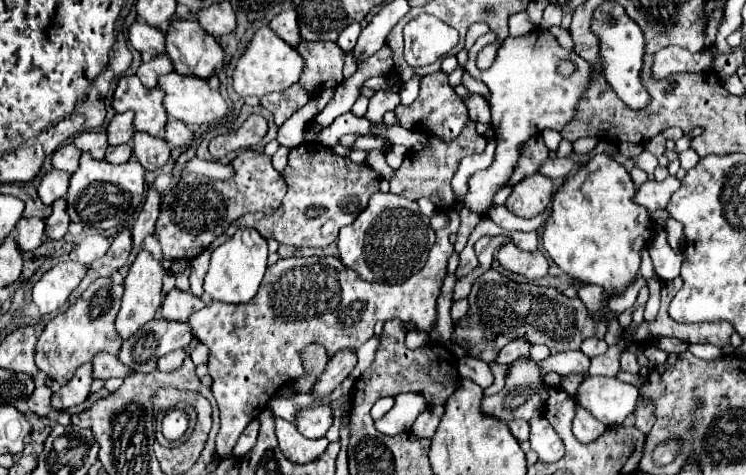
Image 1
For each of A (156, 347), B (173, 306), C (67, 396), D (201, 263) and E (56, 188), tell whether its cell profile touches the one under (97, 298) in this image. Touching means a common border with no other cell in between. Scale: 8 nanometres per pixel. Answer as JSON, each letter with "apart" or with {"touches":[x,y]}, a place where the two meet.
{"A":{"touches":[121,348]},"B":"apart","C":{"touches":[75,372]},"D":"apart","E":"apart"}

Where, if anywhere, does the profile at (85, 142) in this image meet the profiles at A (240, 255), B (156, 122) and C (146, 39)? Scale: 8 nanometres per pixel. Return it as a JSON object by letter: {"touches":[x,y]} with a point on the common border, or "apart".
{"A":"apart","B":"apart","C":"apart"}

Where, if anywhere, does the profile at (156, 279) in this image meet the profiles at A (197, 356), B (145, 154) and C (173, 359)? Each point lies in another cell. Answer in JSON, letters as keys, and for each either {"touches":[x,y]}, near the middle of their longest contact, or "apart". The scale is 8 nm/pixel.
{"A":"apart","B":"apart","C":"apart"}

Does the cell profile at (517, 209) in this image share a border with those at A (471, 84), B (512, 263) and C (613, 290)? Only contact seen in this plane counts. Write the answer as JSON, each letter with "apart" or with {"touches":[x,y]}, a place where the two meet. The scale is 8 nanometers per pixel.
{"A":"apart","B":"apart","C":{"touches":[552,197]}}

